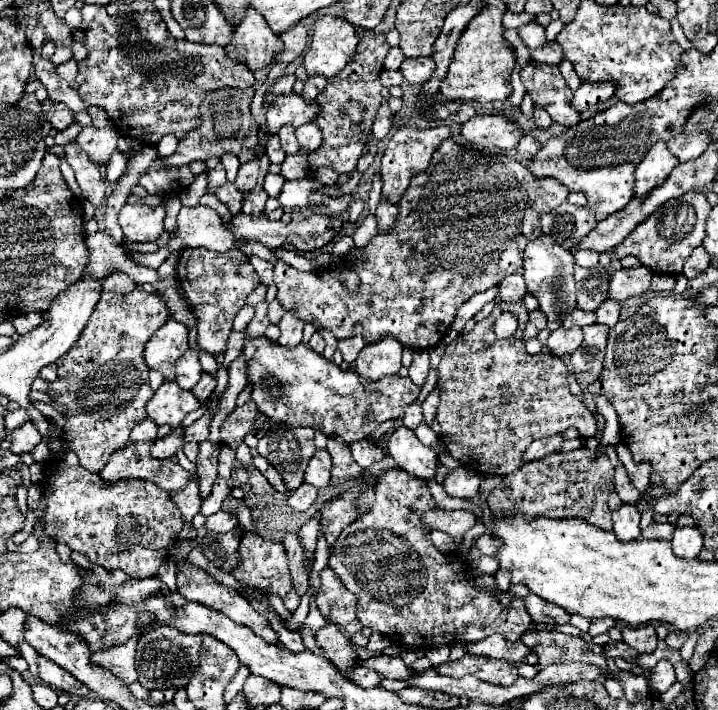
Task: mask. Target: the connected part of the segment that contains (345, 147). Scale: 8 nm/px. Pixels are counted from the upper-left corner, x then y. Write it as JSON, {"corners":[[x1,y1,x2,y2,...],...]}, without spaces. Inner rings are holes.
{"corners":[[384,34,360,40,358,46,356,46,356,54,346,64,346,68,342,72,338,72,336,76,328,78,326,88,316,98,316,104,318,104,320,112,314,118,314,124,322,130,324,140,322,140,322,146,318,150,308,154,310,170,332,168,336,174,348,174,356,168,356,162,362,156,362,148,370,140,370,128,372,128,372,122,376,118,376,112,382,104,380,72,382,72,382,64,384,64,384,58,386,58,388,50,390,50,390,46,388,46],[346,104,364,104,362,122,354,124,348,118,348,114,344,112]]}

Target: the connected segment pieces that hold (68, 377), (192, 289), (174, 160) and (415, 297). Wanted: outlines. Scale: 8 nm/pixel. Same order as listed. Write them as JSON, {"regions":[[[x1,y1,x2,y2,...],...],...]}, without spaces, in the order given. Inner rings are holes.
{"regions":[[[142,288,130,294,106,292,80,340,56,362,58,380,50,382,48,396,62,406,68,418,64,438,80,458,80,466,100,472,116,448,128,442,130,430,146,420,146,404,154,396,144,362,144,346,168,318,166,304]],[[186,248,180,254,176,272,180,286,198,318,198,348,212,356,224,354,228,336,232,332,232,320,236,312,246,304,248,294,260,282,248,256,244,256,240,250,218,254,206,248]],[[220,88,206,94,204,102,200,104,200,126,196,126,188,136,180,140,178,150,168,156,160,158,164,166,174,168,182,164,190,164,194,160,206,162,212,156,224,154,240,154,242,150,256,150,258,148,258,124,250,112,254,88]],[[444,140,438,150,432,154,432,162,428,166,426,172,420,172,416,176,410,178,410,186,406,188,398,208,400,208,400,214,394,222,394,228,390,228,386,234,376,234,366,246,352,246,348,250,348,254,344,256,344,260,340,262,338,268,348,268,352,270,358,278,360,278,360,284,354,292,350,292,342,278,340,278,340,272,338,268,326,268,326,270,312,270,312,272,300,272,288,264,284,264,282,260,278,260,274,264,274,282,278,286,278,300,280,304,290,310,290,308,298,308,298,316,304,320,304,318,316,318,320,322,322,328,328,328,336,338,350,338,350,336,356,336,356,334,362,334,366,340,374,340,374,338,382,338,382,336,394,336,404,348,410,348,411,350,426,350,426,348,434,348,436,344,440,344,440,340,446,336,454,316,456,316,456,310,460,308,460,304,464,304,468,298,472,298,476,292,484,292,488,288,494,288,498,286,508,274,522,274,522,254,526,250,526,244,536,240,540,236,540,216,550,212,554,206,560,206,562,202,566,202,566,196,568,196,568,188,564,188,564,184,552,180,552,178,536,178,532,176,532,172,518,160,510,158,510,156,504,156,504,154,486,154,486,152,476,152,476,150,468,150,468,148,462,148,458,146,456,142,450,142,450,140]]]}

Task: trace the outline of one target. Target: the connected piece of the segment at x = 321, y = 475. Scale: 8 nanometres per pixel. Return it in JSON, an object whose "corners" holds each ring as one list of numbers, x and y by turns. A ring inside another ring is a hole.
{"corners":[[316,450,312,460,308,462,308,468,304,472,304,482,312,484,314,488,324,488,330,482,330,466,332,460,326,450]]}

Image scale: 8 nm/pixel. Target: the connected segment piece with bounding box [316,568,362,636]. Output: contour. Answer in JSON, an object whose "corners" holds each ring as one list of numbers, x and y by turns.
{"corners":[[330,568,320,572,320,590,316,594,318,610,324,618,334,622,344,634,356,634,362,630,362,624,356,618,356,596,348,592,336,574]]}

